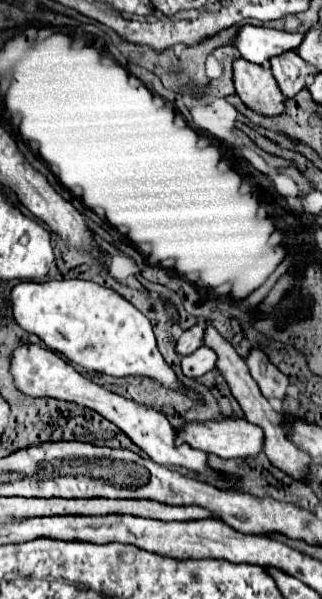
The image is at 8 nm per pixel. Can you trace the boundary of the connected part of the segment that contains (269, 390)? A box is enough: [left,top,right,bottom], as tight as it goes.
[246,347,288,399]

